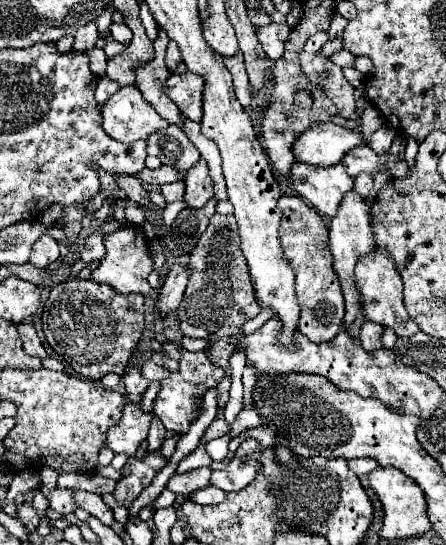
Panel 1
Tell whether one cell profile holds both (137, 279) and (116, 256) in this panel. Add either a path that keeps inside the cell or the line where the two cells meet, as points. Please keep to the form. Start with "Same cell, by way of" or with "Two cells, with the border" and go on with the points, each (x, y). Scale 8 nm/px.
Same cell, by way of (135, 280)

